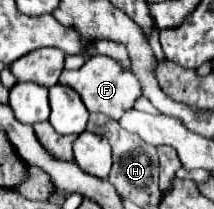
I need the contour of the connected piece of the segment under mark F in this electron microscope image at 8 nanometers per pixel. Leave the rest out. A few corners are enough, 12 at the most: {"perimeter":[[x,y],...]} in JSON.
{"perimeter":[[106,55],[90,57],[60,83],[90,113],[120,119],[142,97],[136,75]]}

